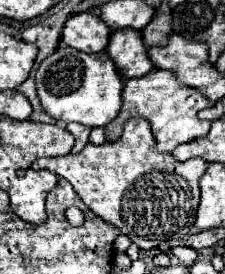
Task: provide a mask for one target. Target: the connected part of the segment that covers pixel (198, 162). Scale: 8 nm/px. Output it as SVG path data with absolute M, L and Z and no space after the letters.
M132 117L124 125L124 133L116 141L106 141L102 145L92 145L88 143L80 153L76 155L64 155L64 157L54 157L54 159L36 159L32 163L32 169L48 169L56 173L58 177L68 179L74 185L74 191L78 197L96 213L100 215L106 223L118 227L124 235L128 235L136 245L142 249L154 249L162 241L170 241L174 235L178 239L186 237L190 231L194 231L194 219L196 219L196 209L200 201L200 189L198 181L204 175L208 163L202 157L188 159L184 163L176 161L172 153L160 153L156 149L156 141L152 137L152 129L148 121L142 117Z

